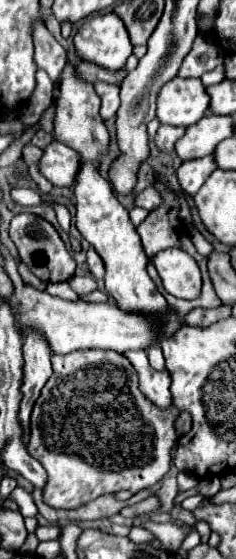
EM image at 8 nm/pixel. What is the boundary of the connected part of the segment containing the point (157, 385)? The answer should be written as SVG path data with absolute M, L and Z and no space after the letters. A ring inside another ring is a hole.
M133 350L133 352L125 352L125 356L131 360L131 364L137 368L139 372L139 390L153 402L157 404L161 410L169 408L173 404L173 394L169 392L171 388L171 380L169 380L169 372L157 372L149 366L147 360L147 352L145 350Z

